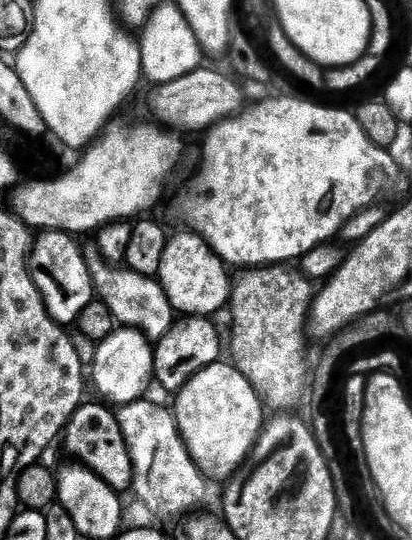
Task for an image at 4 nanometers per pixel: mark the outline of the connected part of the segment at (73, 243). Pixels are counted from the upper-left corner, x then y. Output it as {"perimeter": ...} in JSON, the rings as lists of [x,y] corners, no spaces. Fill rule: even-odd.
{"perimeter":[[[43,231],[34,238],[29,252],[29,275],[35,281],[51,318],[62,325],[76,324],[79,313],[94,302],[93,274],[76,238],[68,231]]]}

